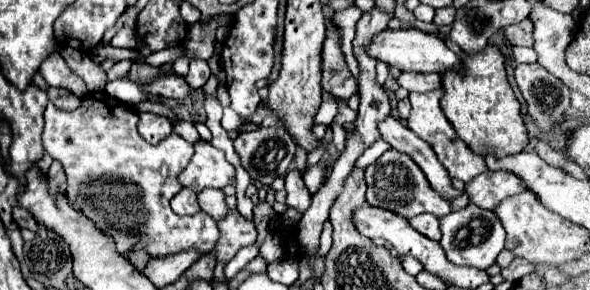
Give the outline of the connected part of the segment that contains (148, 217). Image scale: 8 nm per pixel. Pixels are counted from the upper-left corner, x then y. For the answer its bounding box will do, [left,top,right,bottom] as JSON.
[42,91,218,257]

